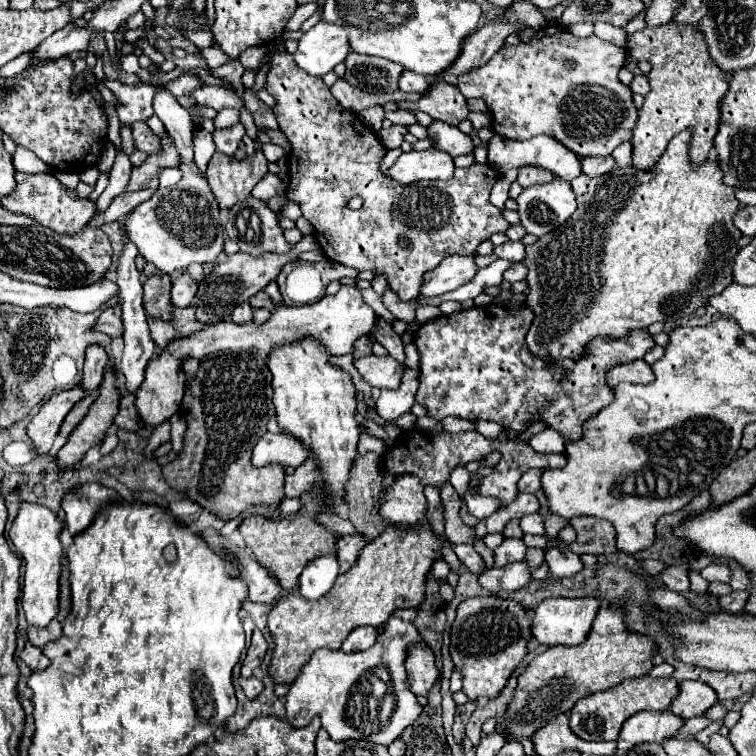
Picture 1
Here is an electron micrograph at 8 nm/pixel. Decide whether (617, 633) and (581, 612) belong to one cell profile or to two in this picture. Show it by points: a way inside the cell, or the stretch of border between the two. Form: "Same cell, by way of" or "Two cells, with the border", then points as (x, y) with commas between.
Two cells, with the border (550, 647), (558, 645), (578, 646), (581, 642), (584, 642), (591, 631), (593, 620), (603, 604)

